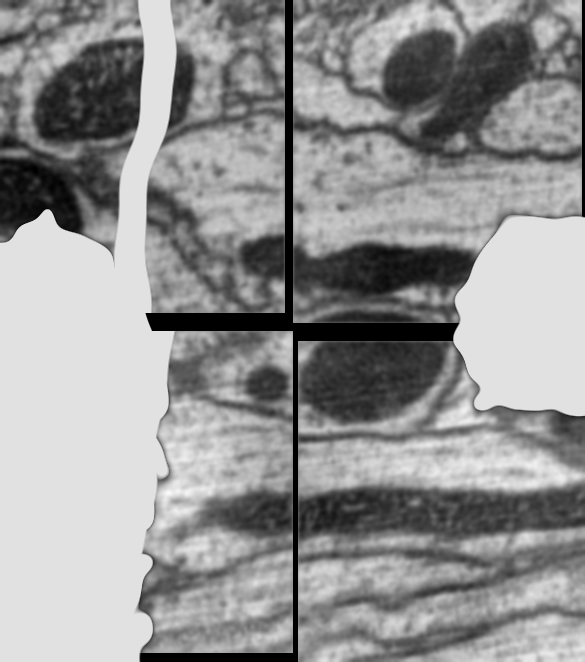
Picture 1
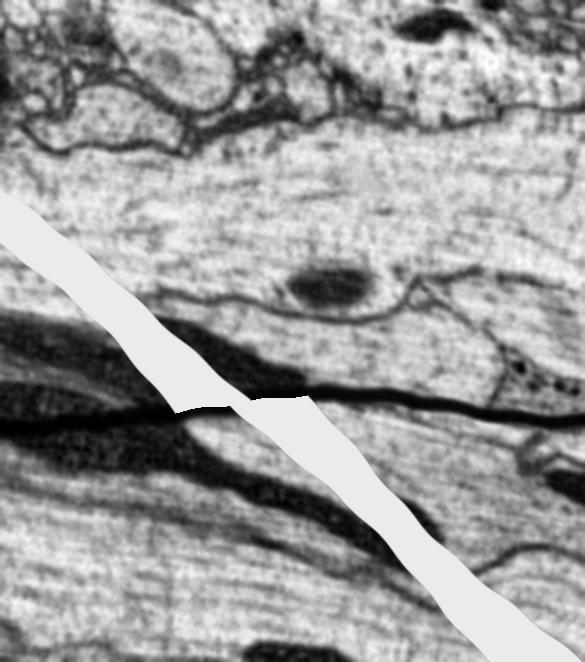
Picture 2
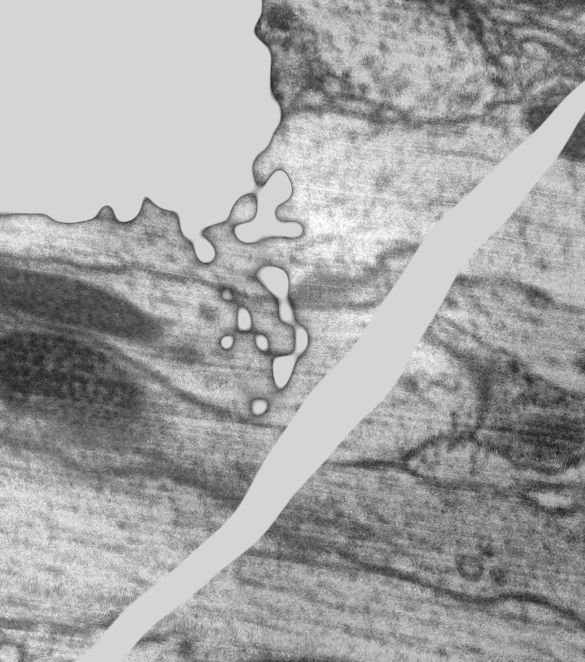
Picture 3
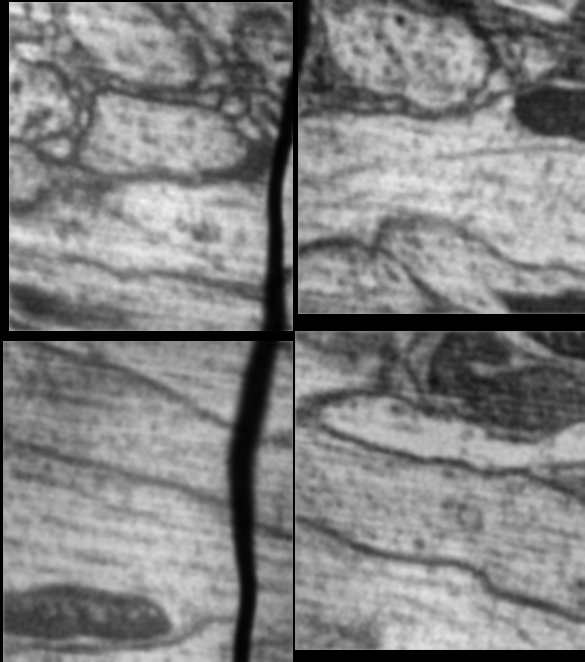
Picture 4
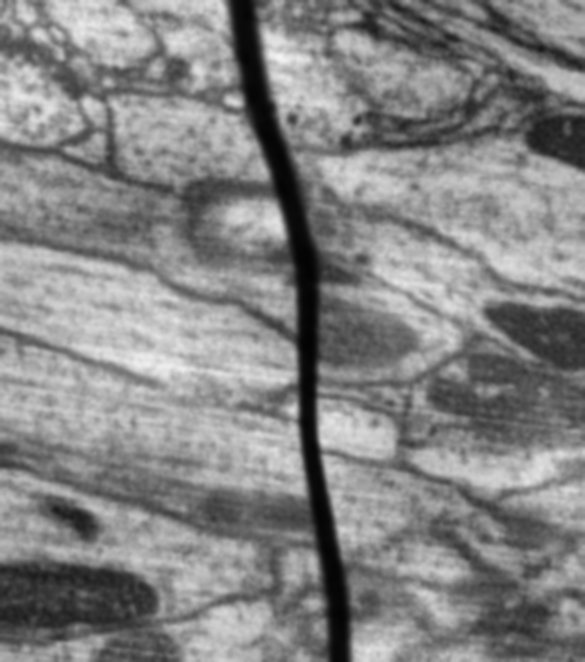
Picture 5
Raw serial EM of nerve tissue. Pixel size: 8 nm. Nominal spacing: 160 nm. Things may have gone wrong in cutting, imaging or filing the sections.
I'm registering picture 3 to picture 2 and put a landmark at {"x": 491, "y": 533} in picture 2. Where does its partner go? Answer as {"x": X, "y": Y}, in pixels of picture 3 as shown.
{"x": 495, "y": 582}

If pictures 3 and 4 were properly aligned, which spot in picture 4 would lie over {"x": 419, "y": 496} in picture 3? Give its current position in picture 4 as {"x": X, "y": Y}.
{"x": 381, "y": 465}

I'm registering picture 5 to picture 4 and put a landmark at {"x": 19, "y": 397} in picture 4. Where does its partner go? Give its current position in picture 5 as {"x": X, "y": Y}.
{"x": 17, "y": 385}

